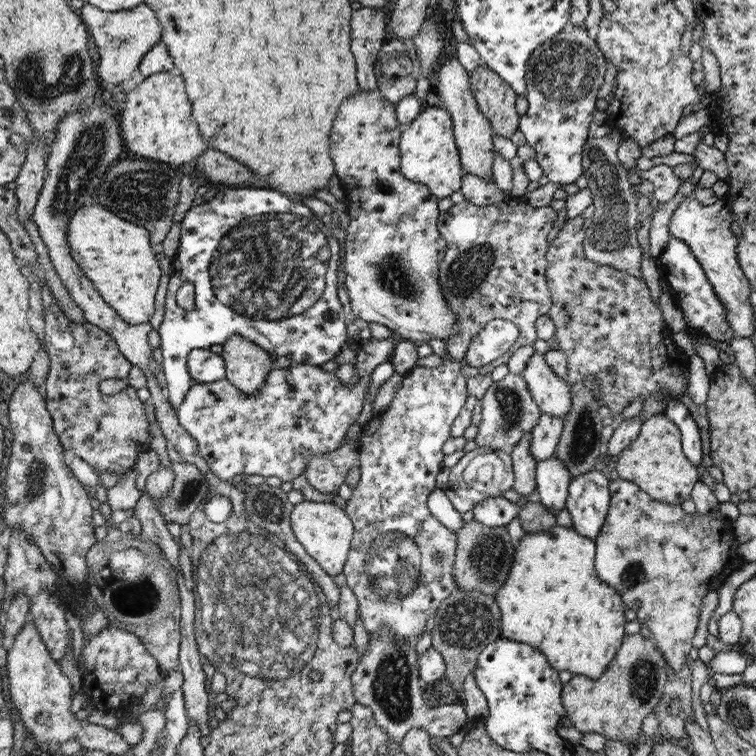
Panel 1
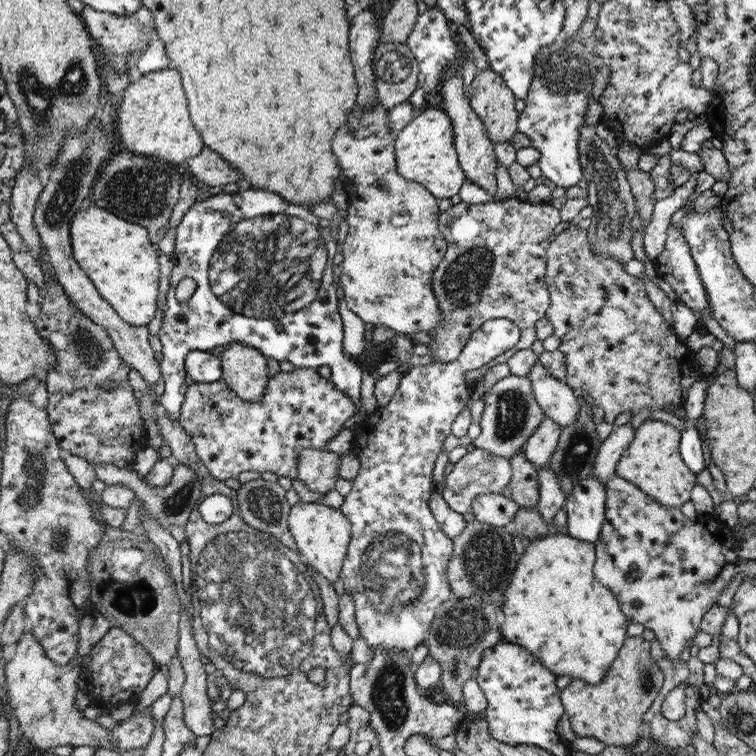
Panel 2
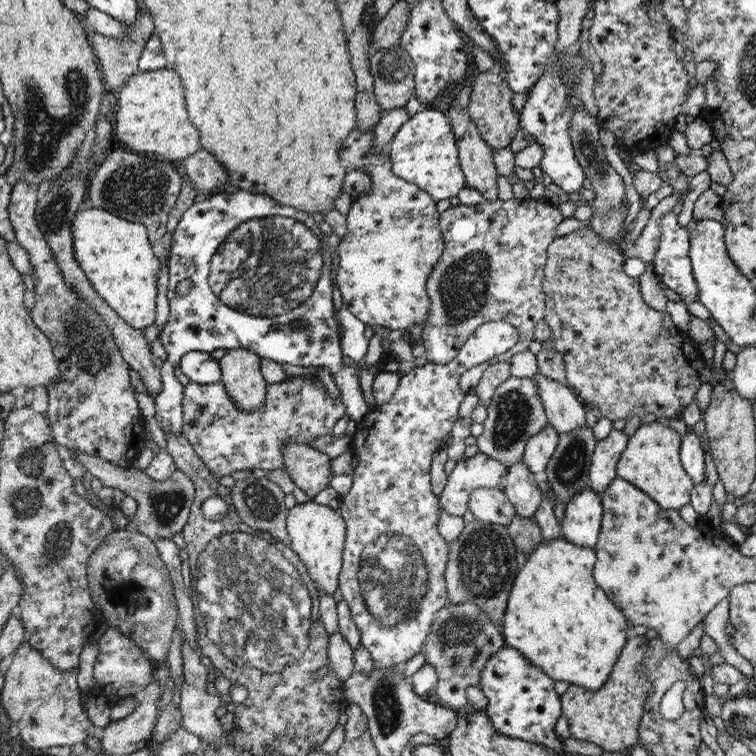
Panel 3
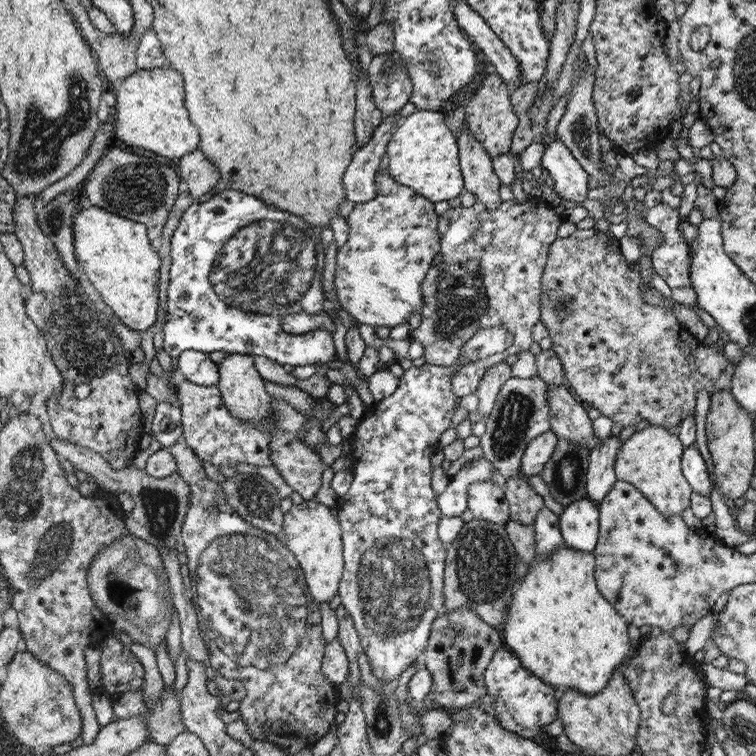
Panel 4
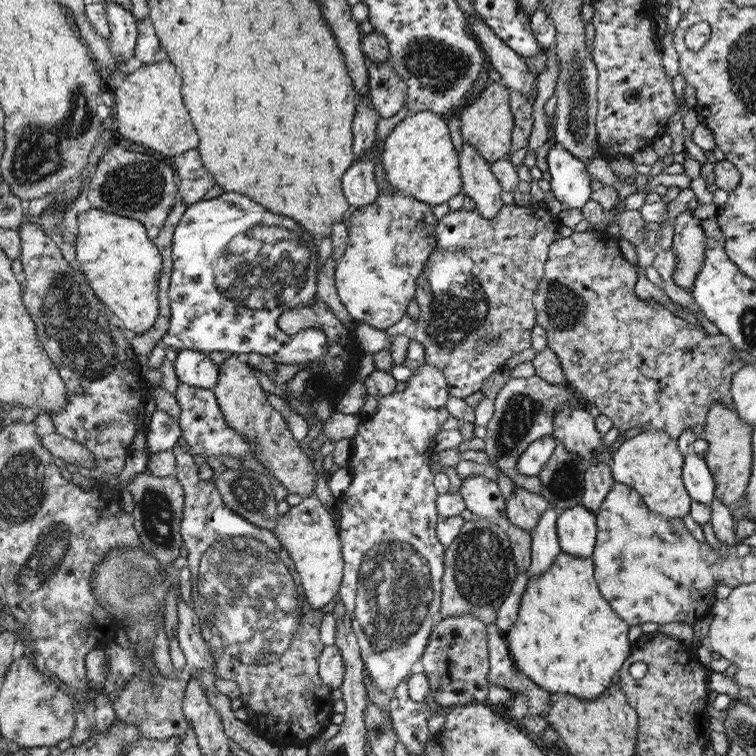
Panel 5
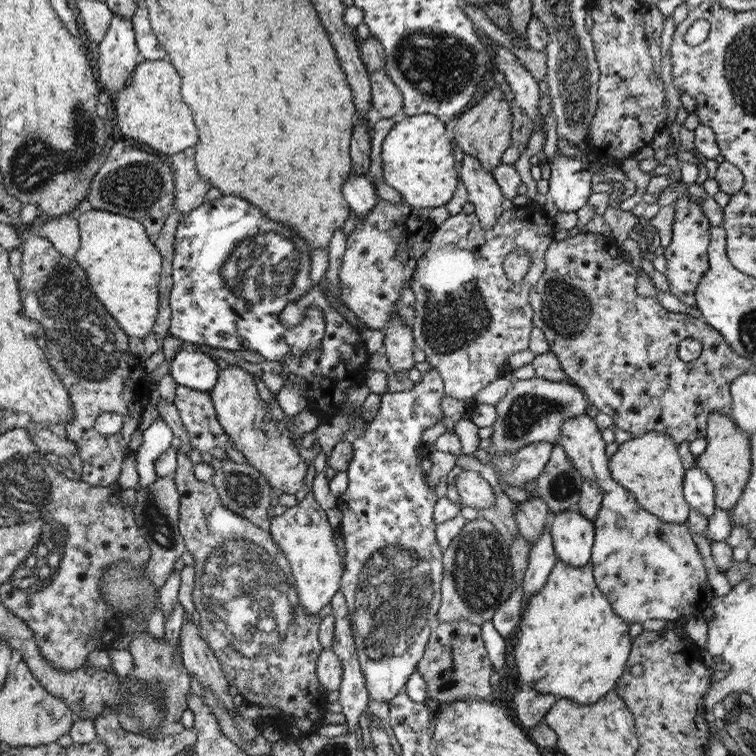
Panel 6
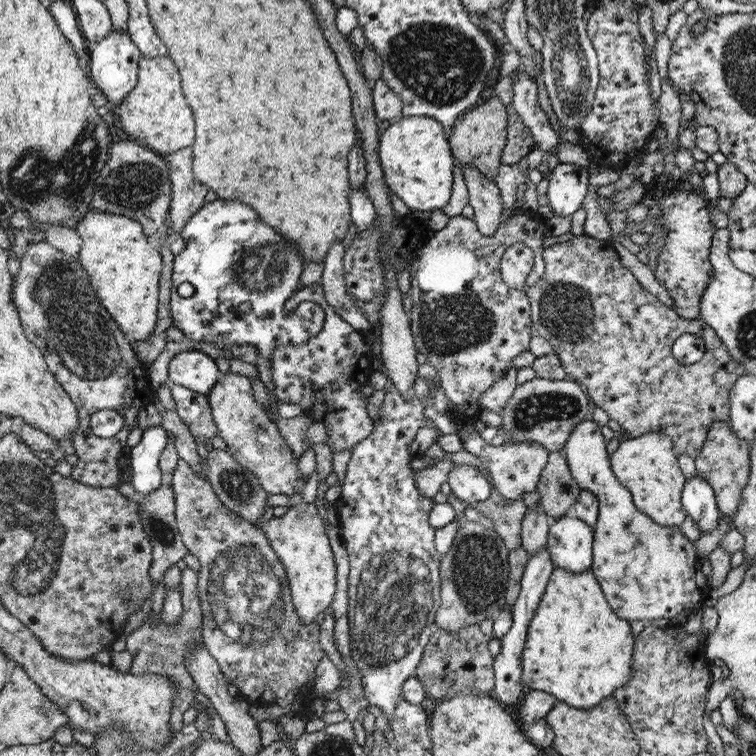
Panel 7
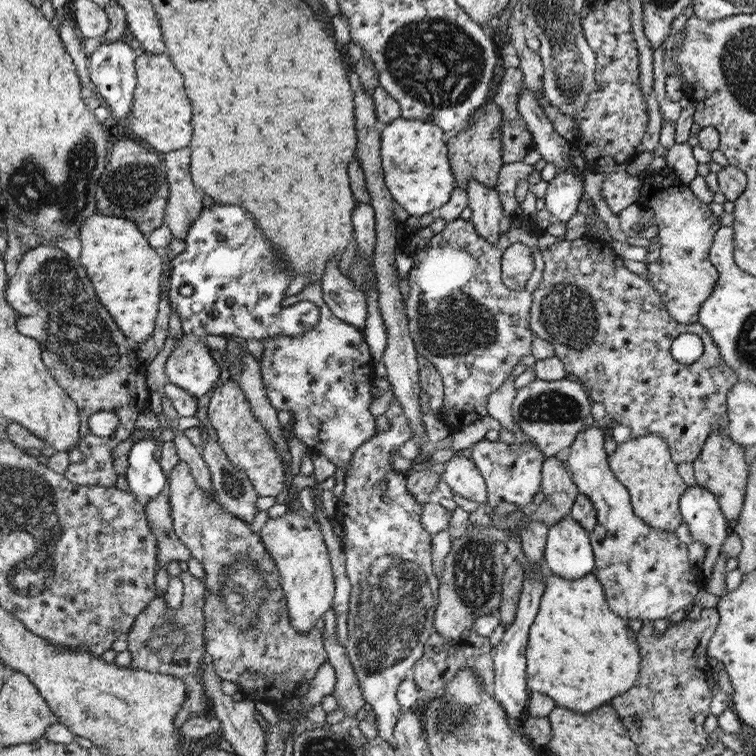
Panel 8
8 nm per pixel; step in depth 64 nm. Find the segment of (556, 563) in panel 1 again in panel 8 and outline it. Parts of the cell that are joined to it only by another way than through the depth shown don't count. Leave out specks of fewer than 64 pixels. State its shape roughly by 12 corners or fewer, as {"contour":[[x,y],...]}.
{"contour":[[594,573],[548,574],[528,689],[597,709],[636,684],[636,634]]}

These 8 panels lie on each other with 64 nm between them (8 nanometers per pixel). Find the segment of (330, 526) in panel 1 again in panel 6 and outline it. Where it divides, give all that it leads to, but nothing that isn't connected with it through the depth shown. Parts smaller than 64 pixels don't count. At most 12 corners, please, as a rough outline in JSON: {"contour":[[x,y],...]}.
{"contour":[[310,491],[267,526],[318,615],[344,570],[326,512]]}

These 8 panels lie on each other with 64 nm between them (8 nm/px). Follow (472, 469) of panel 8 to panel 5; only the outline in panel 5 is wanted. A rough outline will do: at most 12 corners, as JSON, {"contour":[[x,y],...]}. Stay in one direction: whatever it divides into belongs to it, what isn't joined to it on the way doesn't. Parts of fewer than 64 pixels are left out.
{"contour":[[464,478],[460,492],[477,518],[496,520],[507,502],[498,483]]}

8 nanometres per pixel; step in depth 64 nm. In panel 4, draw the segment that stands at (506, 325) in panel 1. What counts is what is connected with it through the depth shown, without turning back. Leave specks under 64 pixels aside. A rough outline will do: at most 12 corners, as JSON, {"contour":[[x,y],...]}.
{"contour":[[410,367],[350,438],[342,606],[398,679],[445,613],[430,458],[460,368]]}

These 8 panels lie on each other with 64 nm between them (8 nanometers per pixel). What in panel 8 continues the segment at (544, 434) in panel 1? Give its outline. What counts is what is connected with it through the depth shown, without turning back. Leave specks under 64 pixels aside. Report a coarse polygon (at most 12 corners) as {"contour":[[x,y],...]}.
{"contour":[[535,443],[472,446],[488,498],[523,511],[541,490]]}

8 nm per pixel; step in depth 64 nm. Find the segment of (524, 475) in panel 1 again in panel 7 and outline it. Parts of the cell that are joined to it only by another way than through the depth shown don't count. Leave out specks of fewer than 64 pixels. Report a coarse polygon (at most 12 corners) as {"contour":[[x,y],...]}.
{"contour":[[538,502],[521,522],[521,545],[532,556],[547,545],[550,518]]}

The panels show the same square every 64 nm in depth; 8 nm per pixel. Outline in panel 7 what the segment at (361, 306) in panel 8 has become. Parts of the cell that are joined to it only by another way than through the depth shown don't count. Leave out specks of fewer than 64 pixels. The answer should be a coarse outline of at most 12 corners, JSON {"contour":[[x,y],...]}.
{"contour":[[334,241],[320,283],[334,312],[355,329],[372,328],[346,292],[345,246]]}

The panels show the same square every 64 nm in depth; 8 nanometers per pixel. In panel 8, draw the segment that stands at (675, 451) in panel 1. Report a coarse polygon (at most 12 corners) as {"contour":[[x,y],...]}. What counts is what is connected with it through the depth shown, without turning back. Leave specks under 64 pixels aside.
{"contour":[[664,437],[619,444],[607,459],[636,516],[683,523],[687,486]]}

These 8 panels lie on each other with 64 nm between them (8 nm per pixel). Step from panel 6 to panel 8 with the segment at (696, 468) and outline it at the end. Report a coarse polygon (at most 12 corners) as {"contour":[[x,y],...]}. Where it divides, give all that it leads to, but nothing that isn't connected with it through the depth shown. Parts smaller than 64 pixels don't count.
{"contour":[[686,487],[680,512],[693,542],[706,545],[700,570],[712,575],[731,522],[713,492]]}

